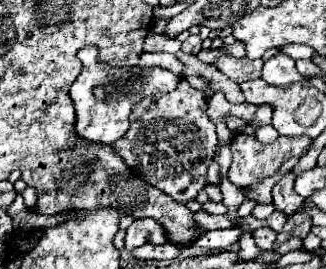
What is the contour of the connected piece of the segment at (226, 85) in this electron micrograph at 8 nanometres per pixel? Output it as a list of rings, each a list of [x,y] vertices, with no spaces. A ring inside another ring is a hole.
[[[181,50],[175,53],[175,57],[183,63],[183,77],[189,81],[191,87],[199,89],[203,95],[221,91],[229,103],[243,103],[245,97],[235,81],[225,77],[215,65],[203,63],[197,59],[197,55],[187,55]]]

